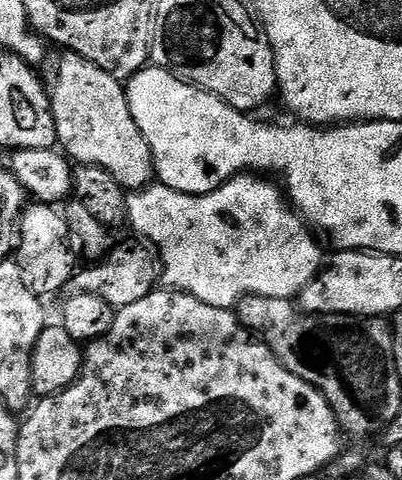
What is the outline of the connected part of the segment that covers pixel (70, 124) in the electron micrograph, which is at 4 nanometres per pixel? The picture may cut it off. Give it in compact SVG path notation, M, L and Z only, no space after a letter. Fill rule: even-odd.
M66 51L58 55L60 57L55 65L55 74L52 75L51 81L49 79L49 94L52 115L56 123L58 148L72 162L79 165L96 165L109 171L109 175L113 175L113 179L117 179L117 183L121 183L128 191L147 188L157 177L155 160L145 135L141 135L141 127L137 127L137 119L133 119L133 111L129 111L129 99L124 82L109 75L109 71L101 71L101 67L89 63L81 55Z

